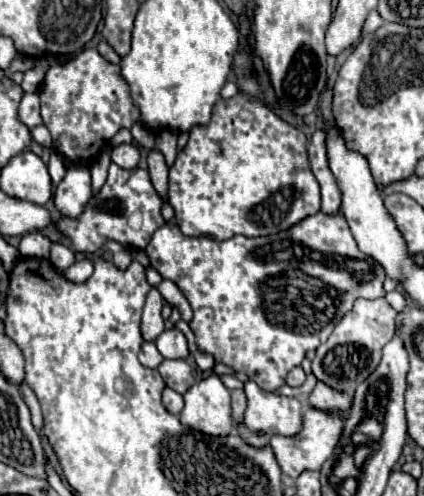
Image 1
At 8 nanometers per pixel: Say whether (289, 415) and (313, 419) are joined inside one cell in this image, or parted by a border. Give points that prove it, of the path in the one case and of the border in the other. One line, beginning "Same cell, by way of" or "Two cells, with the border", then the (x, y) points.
Two cells, with the border (271, 437), (276, 434), (280, 434), (280, 436), (294, 436), (294, 434), (298, 434), (302, 429), (302, 409), (305, 405)

